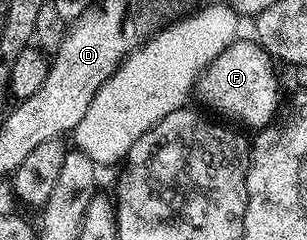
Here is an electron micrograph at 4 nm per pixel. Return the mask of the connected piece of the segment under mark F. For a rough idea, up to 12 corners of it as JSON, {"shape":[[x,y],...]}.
{"shape":[[239,38],[202,70],[196,99],[239,128],[283,102],[275,60]]}

